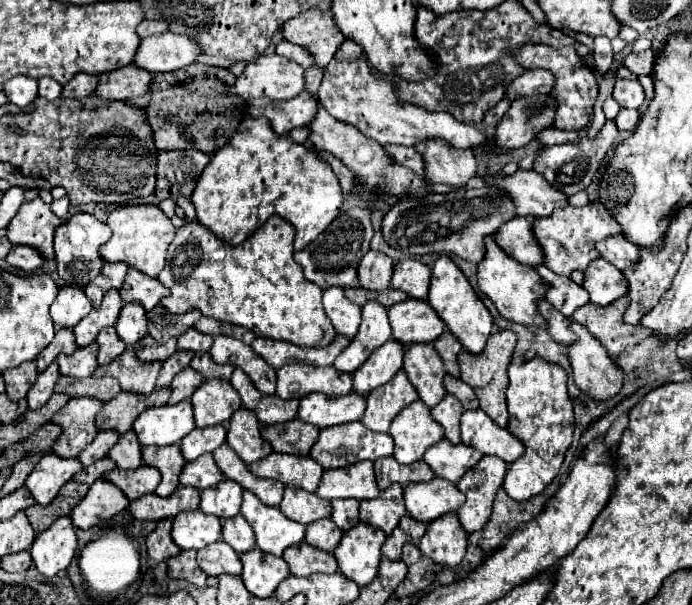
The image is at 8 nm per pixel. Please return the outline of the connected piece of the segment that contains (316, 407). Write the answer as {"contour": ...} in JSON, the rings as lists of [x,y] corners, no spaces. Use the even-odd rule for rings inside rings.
{"contour":[[[350,392],[340,398],[310,394],[300,400],[298,418],[322,430],[336,424],[356,422],[362,418],[364,410],[366,410],[366,398],[356,392]]]}

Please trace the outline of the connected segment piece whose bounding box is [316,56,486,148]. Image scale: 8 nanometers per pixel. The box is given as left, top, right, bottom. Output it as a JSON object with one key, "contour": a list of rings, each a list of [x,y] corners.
{"contour":[[[364,56],[350,62],[332,60],[324,70],[324,78],[316,98],[336,120],[356,126],[364,136],[380,142],[382,146],[384,144],[416,146],[418,142],[428,138],[442,138],[456,148],[474,148],[484,146],[486,142],[486,136],[482,134],[480,128],[462,124],[446,112],[428,112],[420,106],[400,102],[390,82],[372,76]]]}

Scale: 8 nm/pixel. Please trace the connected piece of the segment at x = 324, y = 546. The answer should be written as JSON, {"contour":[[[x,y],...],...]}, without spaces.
{"contour":[[[318,520],[314,524],[308,524],[306,526],[306,536],[304,540],[318,548],[318,550],[324,550],[324,552],[334,552],[336,546],[340,544],[342,540],[342,530],[338,530],[332,520]]]}

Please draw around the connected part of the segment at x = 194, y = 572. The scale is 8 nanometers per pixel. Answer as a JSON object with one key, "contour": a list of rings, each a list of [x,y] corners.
{"contour":[[[182,550],[168,562],[168,576],[174,580],[186,580],[196,588],[206,588],[206,574],[196,564],[196,550]]]}

